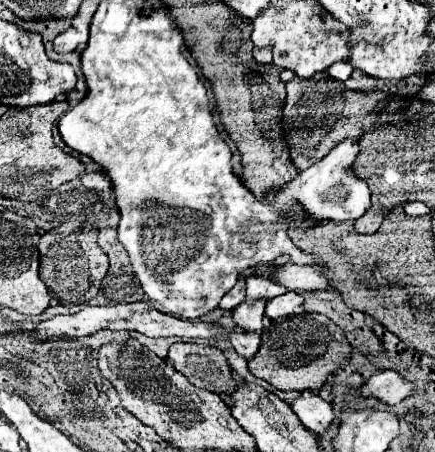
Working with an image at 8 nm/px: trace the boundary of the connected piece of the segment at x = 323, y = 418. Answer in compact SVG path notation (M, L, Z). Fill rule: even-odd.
M298 395L290 407L304 423L304 427L308 427L316 435L326 433L334 421L332 405L318 395Z

